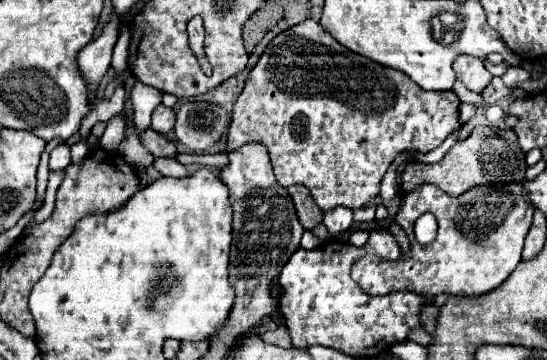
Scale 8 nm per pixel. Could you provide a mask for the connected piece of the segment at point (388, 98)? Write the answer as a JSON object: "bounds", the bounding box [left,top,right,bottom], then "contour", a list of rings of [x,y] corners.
{"bounds":[227,20,461,212],"contour":[[[305,20],[277,34],[249,72],[243,92],[233,104],[227,148],[235,150],[247,142],[261,142],[269,150],[281,186],[307,186],[323,212],[335,206],[355,210],[379,194],[383,174],[399,152],[431,152],[461,126],[459,104],[455,92],[423,90],[407,74],[353,54],[315,20]]]}

